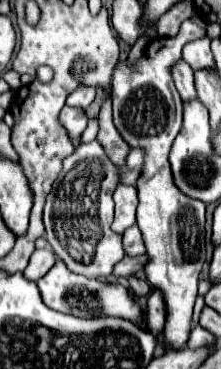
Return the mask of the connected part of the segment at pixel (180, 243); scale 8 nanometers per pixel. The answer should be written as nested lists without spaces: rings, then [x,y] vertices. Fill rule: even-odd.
[[[193,19],[183,21],[175,37],[155,37],[133,69],[121,61],[113,73],[111,83],[115,127],[131,147],[143,147],[147,153],[143,173],[137,181],[137,225],[143,233],[147,255],[151,257],[145,267],[147,281],[153,287],[161,289],[165,295],[169,313],[163,333],[165,343],[173,349],[183,347],[187,343],[187,333],[191,331],[197,281],[205,261],[205,205],[201,201],[183,197],[183,193],[179,193],[171,181],[171,167],[167,157],[183,123],[183,101],[173,85],[171,67],[181,59],[183,45],[205,35],[205,27],[199,27]]]

